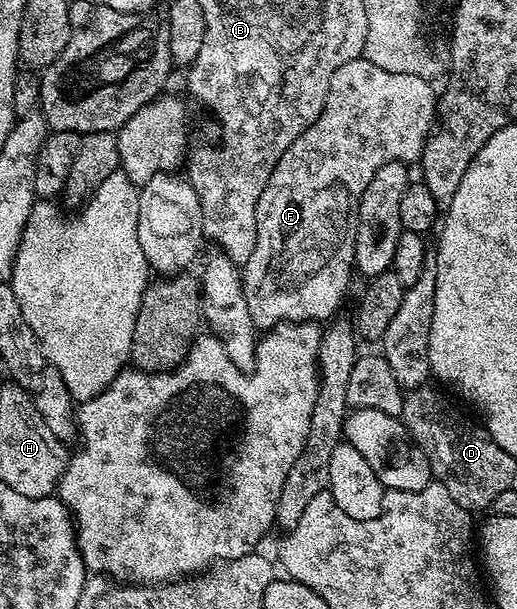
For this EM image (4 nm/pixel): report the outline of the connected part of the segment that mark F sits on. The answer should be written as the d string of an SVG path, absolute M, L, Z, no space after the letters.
M365 56L352 60L336 72L332 72L330 87L326 93L326 106L320 112L320 116L284 152L279 163L274 166L272 176L268 176L268 184L260 196L255 212L256 242L251 256L245 265L241 267L241 277L243 286L243 296L247 300L248 312L254 321L255 327L273 328L280 322L318 322L326 318L330 320L339 313L338 305L342 302L342 297L346 294L346 289L350 286L350 273L355 273L354 265L354 241L356 240L356 228L358 227L358 212L356 207L359 204L360 188L367 187L372 183L372 178L376 176L380 167L390 162L400 162L403 164L417 163L421 159L426 142L429 140L432 131L436 126L436 90L429 81L418 76L408 76L404 72L388 72L384 68L376 68Z

